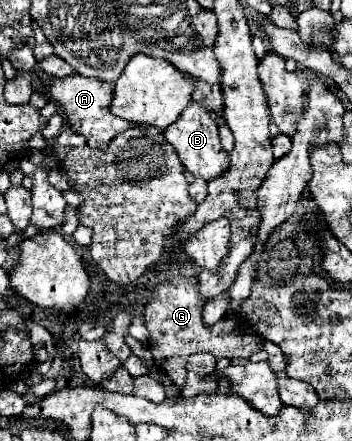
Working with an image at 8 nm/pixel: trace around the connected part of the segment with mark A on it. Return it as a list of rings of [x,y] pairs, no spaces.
[[[71,75],[63,79],[51,77],[49,83],[45,85],[45,95],[63,109],[67,125],[75,133],[83,135],[91,147],[107,147],[107,141],[111,141],[111,137],[123,133],[127,127],[133,127],[133,123],[123,121],[109,113],[107,101],[111,101],[111,85],[105,81],[83,75]]]

